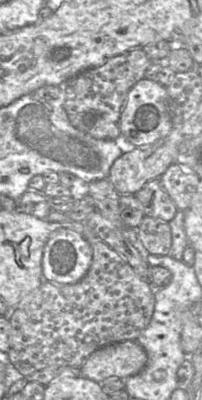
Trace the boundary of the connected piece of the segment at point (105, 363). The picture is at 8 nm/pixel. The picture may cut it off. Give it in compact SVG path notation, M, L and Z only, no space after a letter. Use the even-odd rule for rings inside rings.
M125 340L94 351L80 367L84 378L101 383L138 374L147 364L147 354L136 340Z

